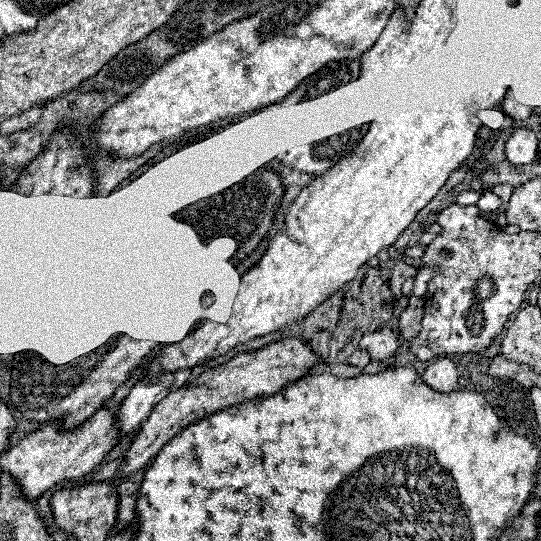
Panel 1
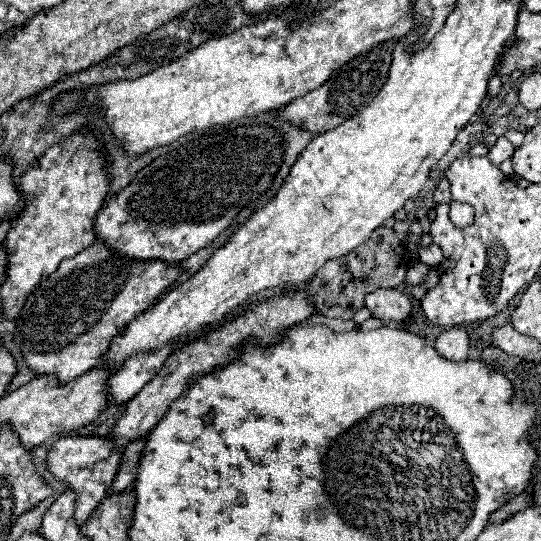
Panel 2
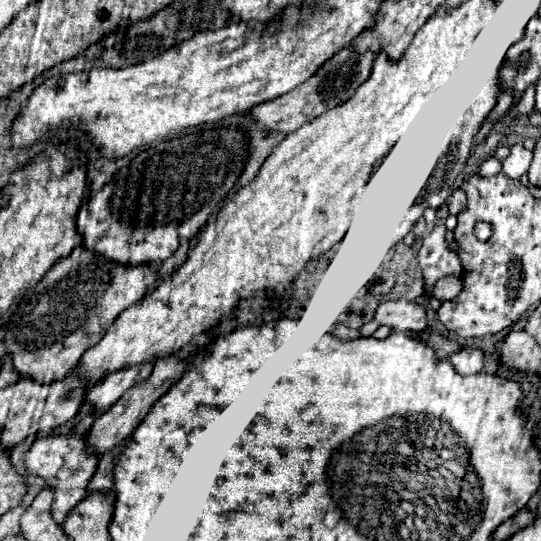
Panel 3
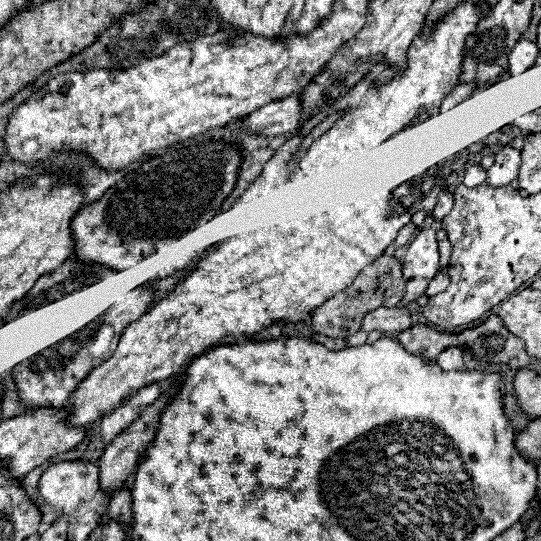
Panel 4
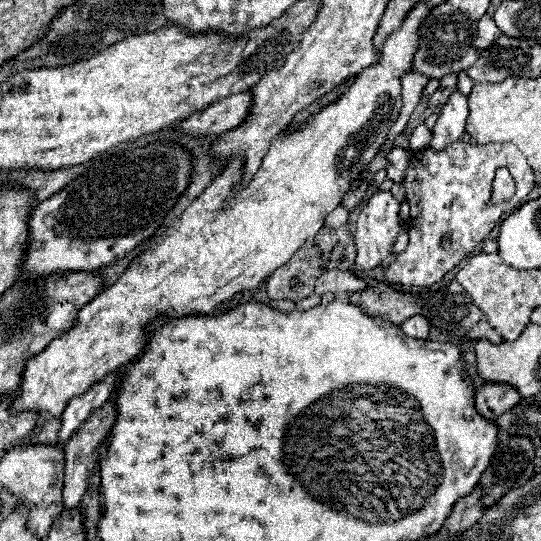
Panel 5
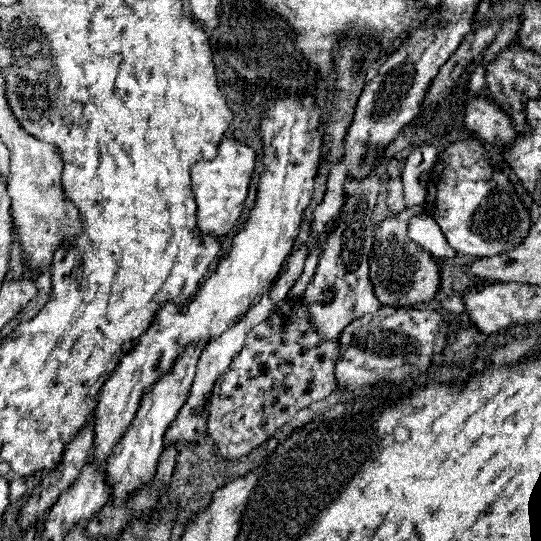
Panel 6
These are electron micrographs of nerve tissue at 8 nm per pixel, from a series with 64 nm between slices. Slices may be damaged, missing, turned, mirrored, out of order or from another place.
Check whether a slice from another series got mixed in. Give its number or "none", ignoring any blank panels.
6

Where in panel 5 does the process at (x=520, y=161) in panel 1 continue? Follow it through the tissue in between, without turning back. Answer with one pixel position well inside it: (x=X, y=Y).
(x=488, y=34)

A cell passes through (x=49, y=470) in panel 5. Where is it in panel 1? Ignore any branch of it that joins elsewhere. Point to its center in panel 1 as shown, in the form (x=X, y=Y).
(x=91, y=512)

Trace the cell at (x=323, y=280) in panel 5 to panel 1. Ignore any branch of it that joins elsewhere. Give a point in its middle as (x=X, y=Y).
(x=382, y=344)

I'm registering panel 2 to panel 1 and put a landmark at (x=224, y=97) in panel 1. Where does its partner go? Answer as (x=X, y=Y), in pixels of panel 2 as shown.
(x=257, y=86)

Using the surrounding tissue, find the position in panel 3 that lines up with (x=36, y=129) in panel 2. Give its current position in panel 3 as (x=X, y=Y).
(x=25, y=123)

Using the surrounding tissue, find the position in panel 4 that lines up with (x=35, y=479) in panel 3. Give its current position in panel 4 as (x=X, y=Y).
(x=57, y=500)

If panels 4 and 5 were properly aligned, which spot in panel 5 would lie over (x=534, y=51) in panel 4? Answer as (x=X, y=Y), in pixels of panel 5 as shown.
(x=495, y=33)

